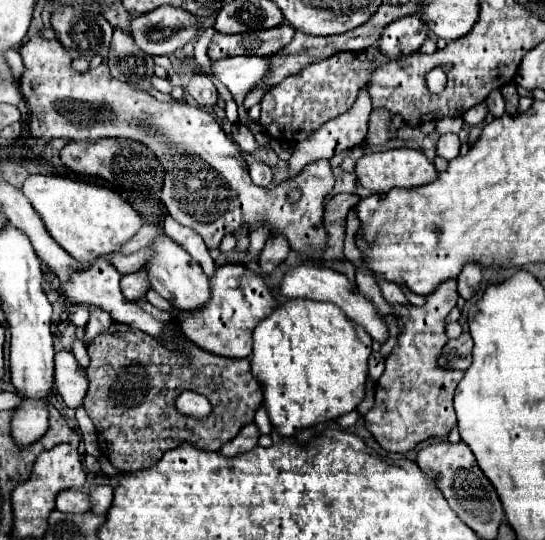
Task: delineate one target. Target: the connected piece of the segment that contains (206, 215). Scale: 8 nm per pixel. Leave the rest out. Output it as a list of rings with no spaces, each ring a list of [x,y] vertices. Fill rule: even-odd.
[[[35,36],[27,40],[19,54],[25,64],[25,72],[21,76],[21,94],[25,102],[31,108],[29,128],[31,136],[43,138],[45,142],[53,138],[63,140],[89,140],[89,138],[131,138],[137,142],[143,142],[149,146],[159,162],[165,168],[165,184],[163,184],[163,196],[161,202],[169,210],[169,214],[183,226],[195,230],[207,244],[207,248],[217,248],[225,234],[239,232],[239,228],[247,226],[251,228],[255,222],[265,220],[265,224],[271,228],[271,232],[279,232],[287,236],[291,248],[299,254],[309,254],[313,258],[319,258],[319,254],[325,248],[325,228],[323,228],[323,204],[325,204],[325,186],[333,186],[333,176],[329,176],[329,162],[317,160],[311,162],[303,172],[293,178],[281,182],[277,188],[267,190],[261,186],[255,186],[249,176],[249,166],[241,156],[241,150],[237,144],[221,130],[213,114],[195,108],[191,104],[181,102],[159,102],[145,90],[135,90],[125,82],[119,82],[111,76],[107,64],[101,64],[85,74],[75,72],[71,68],[71,54],[63,48],[63,44],[53,38],[45,40],[41,36]],[[293,186],[301,192],[301,198],[297,202],[289,202],[287,194],[293,190]]]

